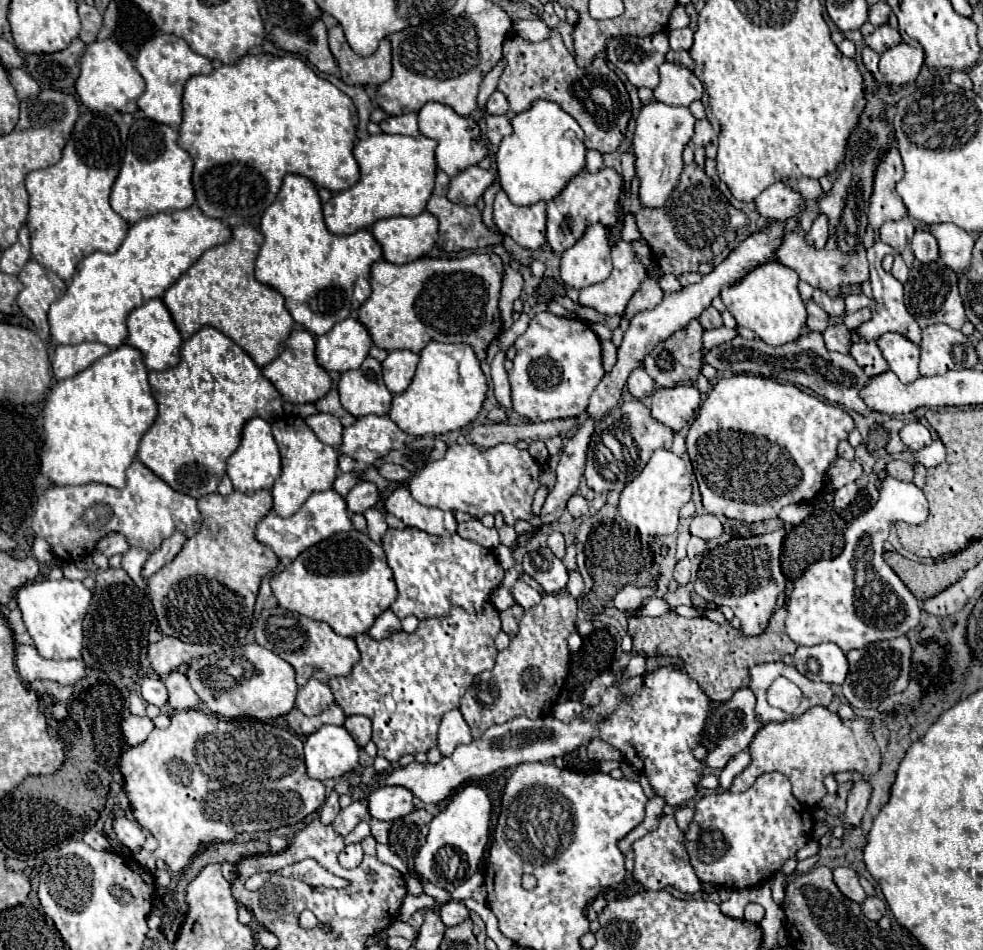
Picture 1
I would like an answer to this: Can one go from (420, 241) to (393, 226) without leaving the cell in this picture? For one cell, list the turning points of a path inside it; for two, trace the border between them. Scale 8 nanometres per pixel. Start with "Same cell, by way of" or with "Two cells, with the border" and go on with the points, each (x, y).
Same cell, by way of (405, 234)

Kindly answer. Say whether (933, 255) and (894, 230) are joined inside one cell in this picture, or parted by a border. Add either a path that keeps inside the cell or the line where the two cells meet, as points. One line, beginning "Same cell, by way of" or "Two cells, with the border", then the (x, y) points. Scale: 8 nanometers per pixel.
Two cells, with the border (916, 263), (913, 250), (911, 249), (911, 241), (913, 235), (915, 234), (917, 226)

